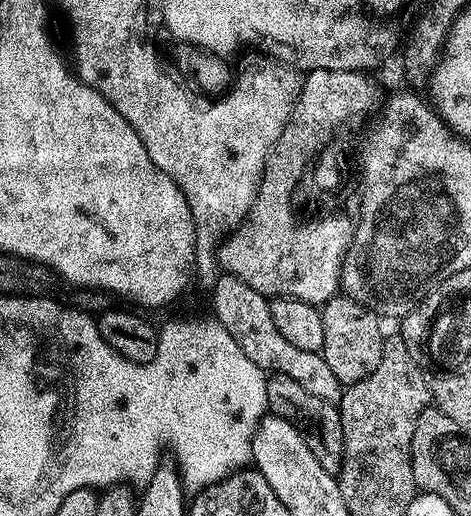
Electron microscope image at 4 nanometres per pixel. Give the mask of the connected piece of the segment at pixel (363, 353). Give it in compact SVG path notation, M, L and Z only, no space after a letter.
M337 296L319 307L322 316L322 353L330 372L340 382L341 387L353 386L358 380L370 376L382 360L382 348L386 337L379 314L368 310L352 298Z

